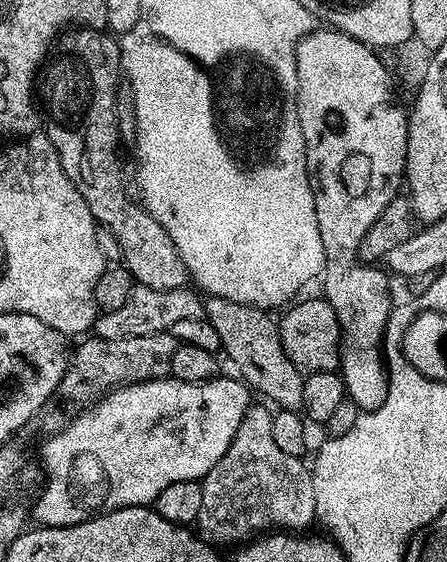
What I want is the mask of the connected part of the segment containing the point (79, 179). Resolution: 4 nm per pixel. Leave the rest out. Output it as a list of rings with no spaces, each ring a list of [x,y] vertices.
[[[91,49],[91,68],[85,71],[90,82],[90,104],[87,105],[85,116],[80,129],[63,127],[59,134],[54,134],[55,150],[65,167],[65,173],[81,191],[81,199],[89,203],[89,211],[100,226],[111,229],[120,244],[122,264],[130,271],[139,285],[148,285],[151,289],[181,289],[188,284],[189,274],[183,266],[183,261],[177,255],[177,247],[169,239],[167,232],[153,215],[143,208],[142,204],[127,198],[127,189],[123,186],[123,165],[119,162],[119,121],[115,118],[115,92],[119,89],[121,81],[121,49]]]

